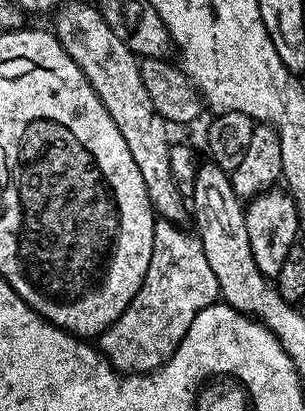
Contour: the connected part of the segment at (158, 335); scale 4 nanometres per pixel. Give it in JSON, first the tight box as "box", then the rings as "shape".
{"box":[98,220,220,374],"shape":[[[165,220],[153,225],[149,267],[142,286],[118,320],[99,335],[98,349],[115,370],[130,374],[157,370],[176,351],[194,316],[220,298],[220,285],[199,237],[192,232],[187,234],[184,228]]]}

